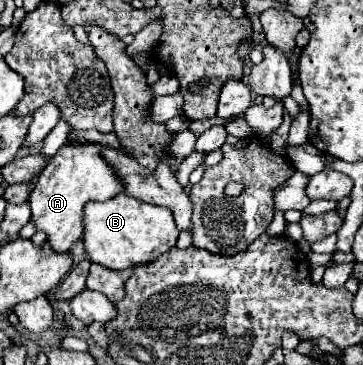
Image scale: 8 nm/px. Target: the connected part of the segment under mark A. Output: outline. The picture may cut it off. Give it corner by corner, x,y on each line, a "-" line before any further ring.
66,143
50,159
48,167
42,171
34,191
30,193
32,217
38,231
46,231
48,243
54,251
68,251
84,231
84,205
88,201
106,201
124,191
124,183
114,173
112,165
102,157
102,151
110,149
106,143

